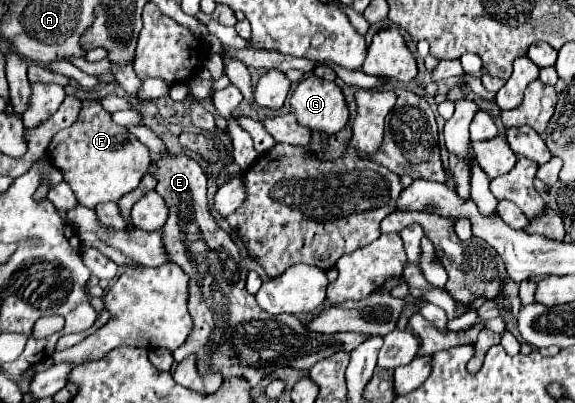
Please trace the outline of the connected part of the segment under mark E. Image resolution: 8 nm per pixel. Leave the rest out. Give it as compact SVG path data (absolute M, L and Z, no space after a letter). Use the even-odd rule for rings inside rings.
M170 151L160 153L154 165L156 193L162 195L168 205L164 245L170 261L178 263L190 279L188 311L194 321L188 343L172 351L172 357L184 359L196 355L200 373L220 371L224 379L238 375L256 387L280 367L308 371L314 363L338 351L354 351L368 337L358 333L312 333L294 315L270 315L262 311L254 295L246 291L248 269L238 245L216 223L208 209L206 175L200 165L186 155L174 155Z

